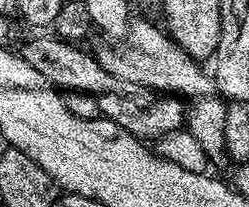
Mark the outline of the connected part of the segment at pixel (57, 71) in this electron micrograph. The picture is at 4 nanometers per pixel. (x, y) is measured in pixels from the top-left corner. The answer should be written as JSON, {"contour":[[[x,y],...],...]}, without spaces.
{"contour":[[[49,33],[34,35],[37,35],[34,39],[26,38],[20,44],[19,53],[23,61],[27,61],[27,65],[47,77],[53,87],[62,92],[82,91],[95,97],[104,118],[115,121],[115,125],[127,129],[127,133],[139,140],[156,141],[162,135],[182,130],[187,119],[187,107],[178,96],[152,91],[149,87],[135,85],[135,81],[127,81],[123,77],[107,73],[107,69],[99,65],[96,54],[89,52],[88,55],[84,46],[69,43],[66,39],[56,38]]]}

